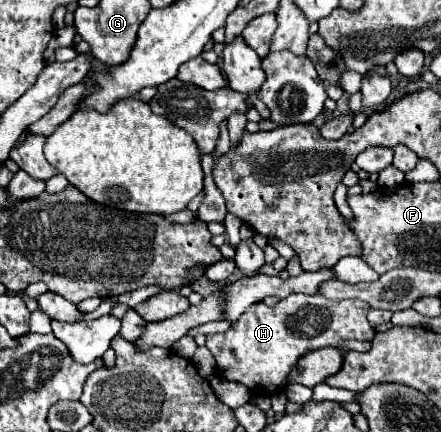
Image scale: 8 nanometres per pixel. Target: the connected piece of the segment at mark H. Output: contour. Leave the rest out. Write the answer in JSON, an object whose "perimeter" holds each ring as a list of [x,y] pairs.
{"perimeter":[[[290,294],[274,308],[262,302],[252,304],[226,334],[208,334],[206,346],[218,362],[218,374],[224,380],[244,384],[254,396],[270,396],[288,384],[292,364],[304,352],[336,346],[340,340],[372,340],[374,330],[366,320],[370,306],[362,300],[326,300],[322,294]]]}

